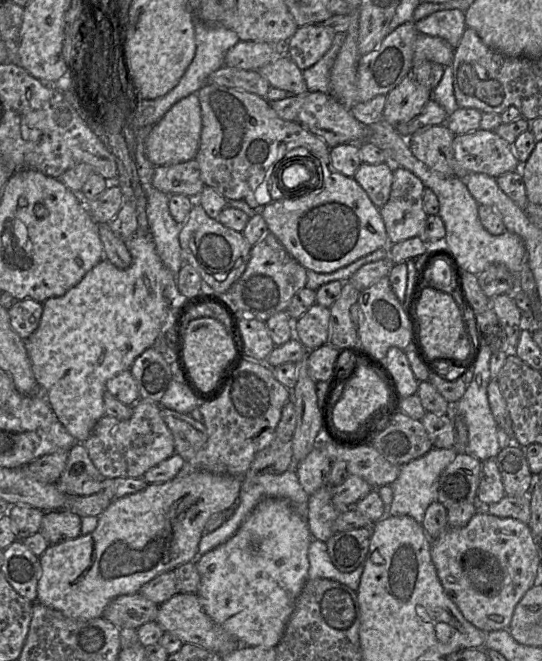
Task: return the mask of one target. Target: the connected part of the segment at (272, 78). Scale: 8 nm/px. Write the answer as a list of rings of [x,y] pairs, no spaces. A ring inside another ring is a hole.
[[[282,56],[257,71],[272,88],[282,89],[293,95],[308,91],[302,71],[288,56]]]

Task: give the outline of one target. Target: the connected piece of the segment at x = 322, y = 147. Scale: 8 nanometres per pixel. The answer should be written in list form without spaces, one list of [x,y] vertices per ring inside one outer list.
[[[205,84],[196,94],[201,108],[202,131],[195,160],[205,186],[212,187],[226,200],[243,200],[261,213],[262,207],[273,201],[268,193],[269,177],[283,189],[282,173],[293,167],[287,164],[286,158],[298,158],[303,162],[295,166],[309,169],[311,161],[307,154],[293,155],[290,152],[293,149],[305,149],[320,161],[321,168],[329,171],[331,148],[326,142],[300,124],[281,119],[265,97],[214,84]]]

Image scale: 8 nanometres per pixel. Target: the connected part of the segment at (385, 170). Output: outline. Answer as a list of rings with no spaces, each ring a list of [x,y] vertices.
[[[362,162],[353,176],[378,208],[382,208],[389,199],[393,182],[393,169],[394,165],[391,162],[377,165]]]

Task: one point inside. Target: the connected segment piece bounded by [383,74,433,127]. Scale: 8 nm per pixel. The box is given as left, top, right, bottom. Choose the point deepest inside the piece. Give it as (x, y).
(406, 101)

